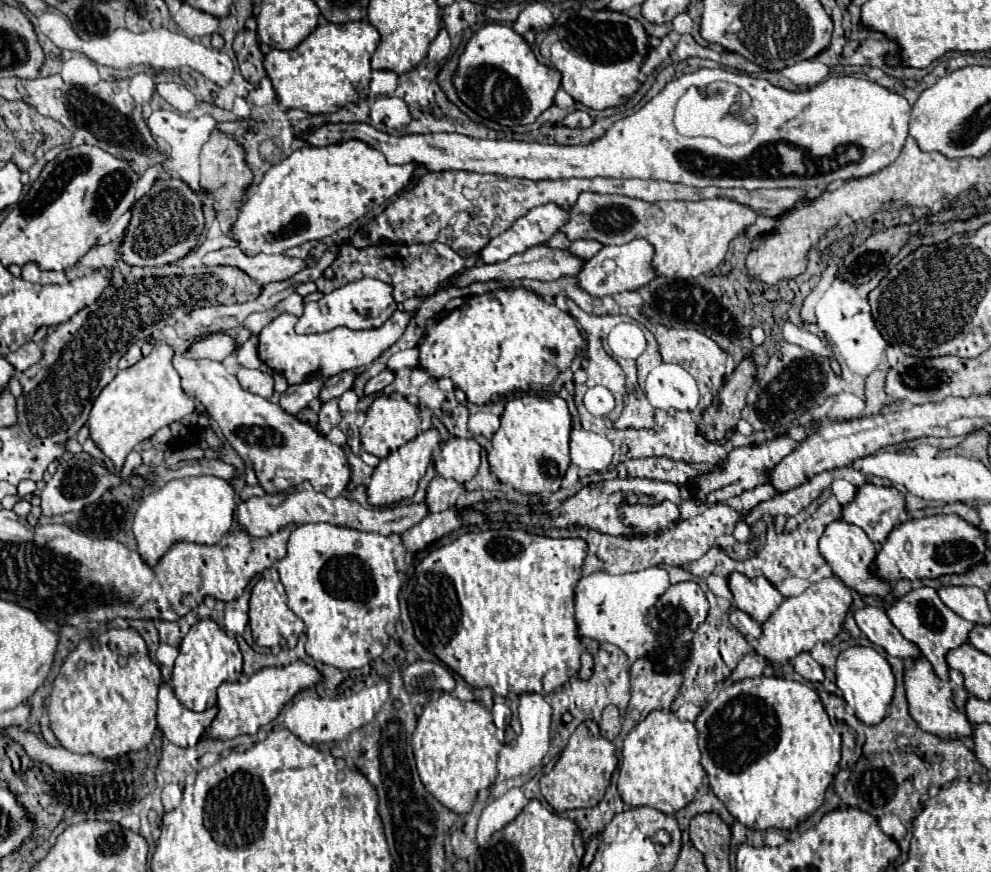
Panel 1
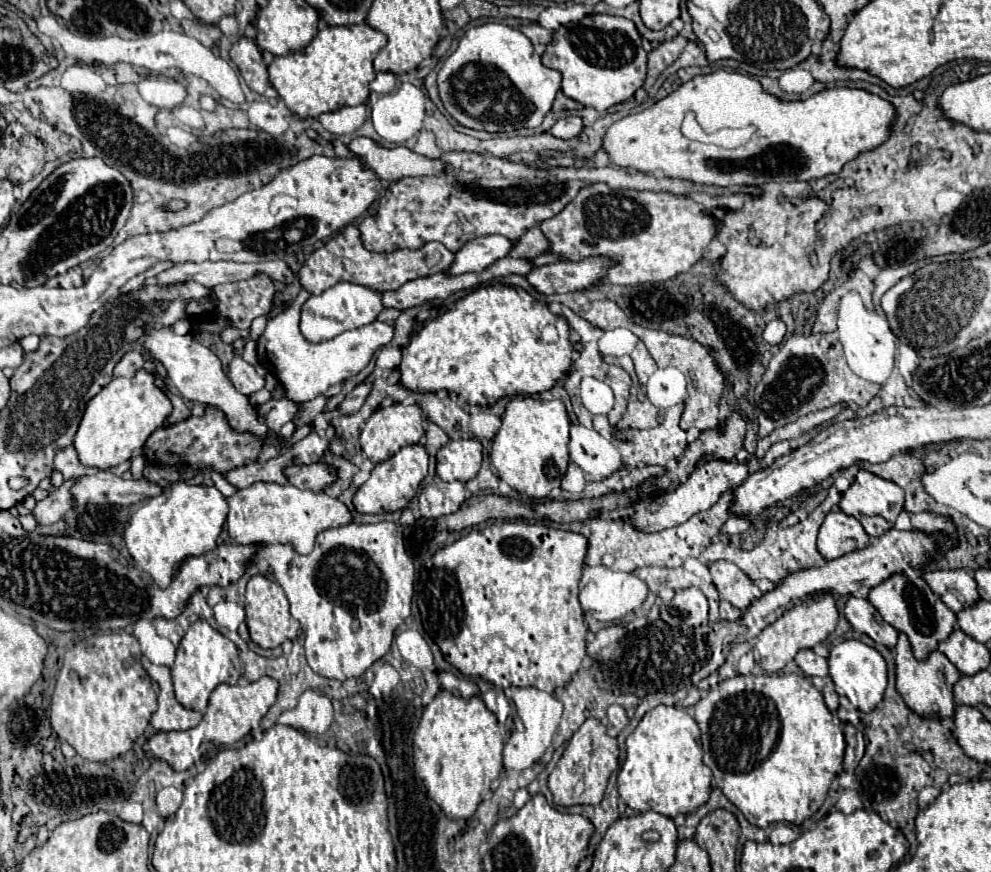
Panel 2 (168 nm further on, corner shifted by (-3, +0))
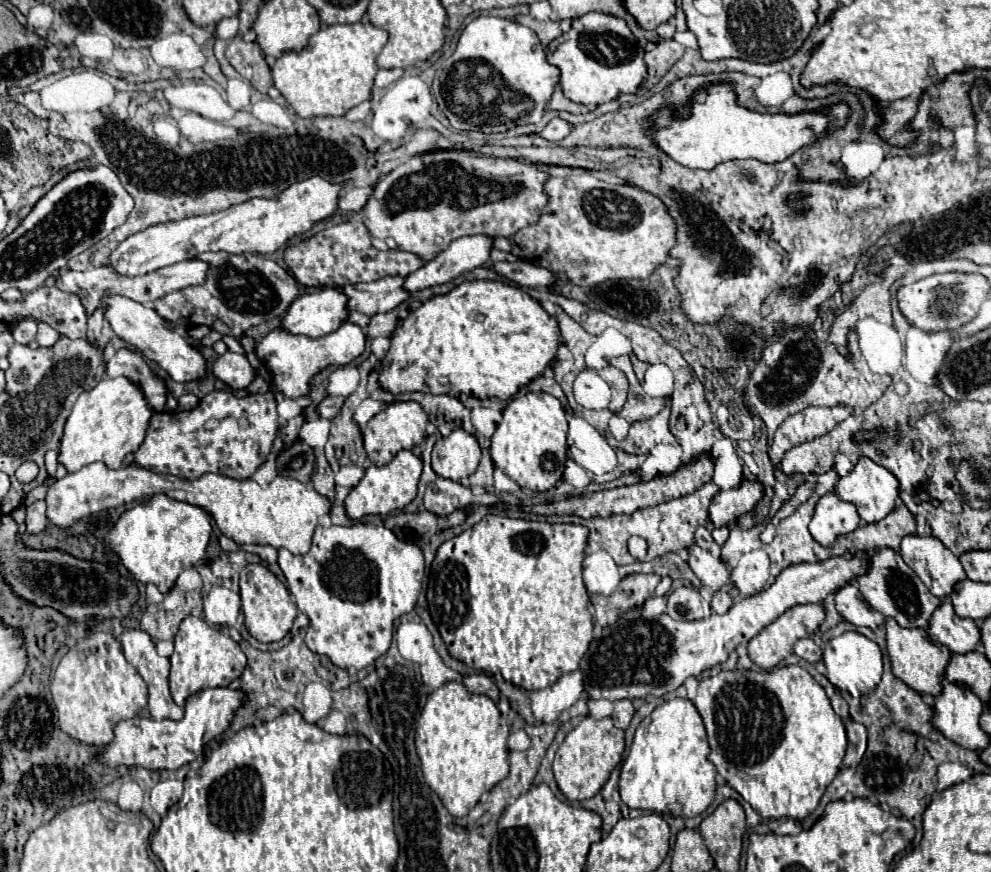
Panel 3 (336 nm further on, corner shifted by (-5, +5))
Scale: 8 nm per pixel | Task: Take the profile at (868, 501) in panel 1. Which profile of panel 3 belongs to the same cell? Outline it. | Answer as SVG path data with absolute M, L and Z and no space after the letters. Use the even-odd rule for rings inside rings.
M862 456L862 458L856 462L854 470L852 470L850 474L846 474L844 478L840 478L838 484L836 484L836 496L838 496L840 500L844 500L844 502L854 504L856 510L858 510L858 514L860 514L860 518L862 518L864 522L868 522L868 524L884 520L884 518L896 508L898 494L900 494L900 490L898 490L898 480L896 480L896 476L894 476L892 472L888 472L886 468L878 466L876 462L872 462L872 460L866 458L866 456Z

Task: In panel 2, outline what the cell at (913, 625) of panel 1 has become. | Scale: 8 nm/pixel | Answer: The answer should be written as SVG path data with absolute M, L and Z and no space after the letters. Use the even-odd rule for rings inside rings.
M894 573L890 579L870 589L868 601L876 607L876 611L886 623L890 623L896 631L908 635L916 659L926 659L940 641L948 639L956 625L956 615L930 591L930 587L920 577L910 579L904 573Z

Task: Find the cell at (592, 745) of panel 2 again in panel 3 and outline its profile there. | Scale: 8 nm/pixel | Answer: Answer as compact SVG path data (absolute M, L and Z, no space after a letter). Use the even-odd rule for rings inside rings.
M586 716L562 742L554 758L554 778L558 788L568 800L588 800L596 796L614 766L622 760L624 752L624 732L612 724L610 718L594 720Z

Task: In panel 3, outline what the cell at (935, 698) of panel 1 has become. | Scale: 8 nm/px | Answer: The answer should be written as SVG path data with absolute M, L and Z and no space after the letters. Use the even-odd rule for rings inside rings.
M886 618L886 648L892 662L892 672L900 678L906 686L916 690L918 694L940 696L942 694L942 680L944 672L950 664L950 650L938 642L932 642L926 630L908 630L898 626L894 618Z

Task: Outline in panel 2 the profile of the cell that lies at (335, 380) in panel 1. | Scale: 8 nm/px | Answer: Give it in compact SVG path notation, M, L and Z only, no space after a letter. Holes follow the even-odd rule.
M316 397L316 399L312 399L312 401L302 403L300 409L298 409L300 421L298 421L298 415L296 415L296 417L294 417L294 425L296 425L296 427L300 427L300 425L310 425L312 419L324 409L324 405L326 405L326 397Z

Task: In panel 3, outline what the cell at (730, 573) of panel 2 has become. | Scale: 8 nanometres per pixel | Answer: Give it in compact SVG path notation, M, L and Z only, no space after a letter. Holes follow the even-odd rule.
M698 546L688 548L688 552L690 552L690 562L688 564L704 586L712 588L714 592L724 588L724 586L732 586L730 570L720 556L712 554L710 550L702 550Z

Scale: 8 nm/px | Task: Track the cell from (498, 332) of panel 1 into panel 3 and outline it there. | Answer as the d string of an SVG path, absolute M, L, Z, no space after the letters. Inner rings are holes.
M498 280L462 282L452 292L448 292L444 296L434 296L428 302L418 304L416 308L412 308L410 316L406 320L402 320L402 324L396 328L396 332L390 338L390 350L388 350L386 358L380 362L380 384L382 384L384 390L388 390L392 394L400 394L400 392L430 392L430 394L452 394L452 396L466 394L466 396L474 396L474 398L480 398L480 400L486 400L486 398L492 398L492 396L500 398L500 400L508 400L520 388L528 386L532 380L542 376L542 372L556 358L558 346L560 346L560 328L558 328L556 318L548 316L548 312L540 306L540 302L534 300L530 294L526 294L522 288L512 286L512 284L504 284L504 282L498 282Z

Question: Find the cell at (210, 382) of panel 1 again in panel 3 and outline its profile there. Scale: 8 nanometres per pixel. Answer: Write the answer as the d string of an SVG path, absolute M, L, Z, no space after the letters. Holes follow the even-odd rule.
M110 296L102 300L102 306L106 306L106 318L116 332L118 338L126 340L134 348L138 348L146 358L162 366L174 382L192 382L206 376L206 358L200 350L190 346L182 334L178 334L170 324L160 318L154 310L142 306L140 302L134 302L124 296Z

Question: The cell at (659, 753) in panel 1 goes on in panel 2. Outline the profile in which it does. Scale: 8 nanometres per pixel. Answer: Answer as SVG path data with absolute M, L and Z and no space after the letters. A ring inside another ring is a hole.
M658 705L648 711L626 739L626 761L618 773L622 803L634 811L656 811L666 817L690 815L710 797L712 771L702 763L700 727L686 709Z

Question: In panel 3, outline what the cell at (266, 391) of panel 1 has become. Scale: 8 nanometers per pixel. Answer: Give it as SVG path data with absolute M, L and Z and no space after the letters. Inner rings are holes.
M226 352L214 364L214 376L224 380L230 388L246 388L254 382L256 370L250 366L244 354Z

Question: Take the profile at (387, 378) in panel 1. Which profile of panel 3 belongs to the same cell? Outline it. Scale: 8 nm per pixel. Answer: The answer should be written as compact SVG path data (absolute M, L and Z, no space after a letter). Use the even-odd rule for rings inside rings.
M328 396L328 398L324 398L322 404L318 406L318 412L320 412L320 416L324 416L324 418L334 418L334 416L338 416L338 414L342 412L344 402L346 402L346 396Z

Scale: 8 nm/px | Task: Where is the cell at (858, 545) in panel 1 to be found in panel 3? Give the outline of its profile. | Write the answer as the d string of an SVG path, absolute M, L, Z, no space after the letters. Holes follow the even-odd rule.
M826 494L816 504L816 512L810 522L810 534L818 544L830 548L838 536L850 534L858 526L860 516L856 512L856 506L840 500L836 494Z

